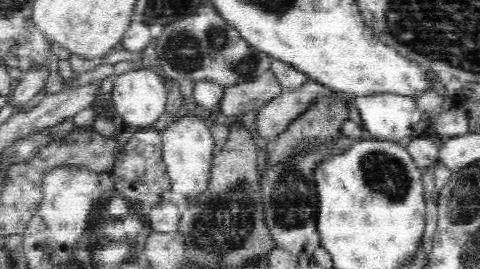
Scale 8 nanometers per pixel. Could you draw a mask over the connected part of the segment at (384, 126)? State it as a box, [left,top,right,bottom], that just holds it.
[354,93,421,142]

